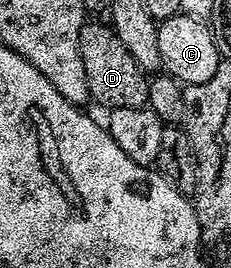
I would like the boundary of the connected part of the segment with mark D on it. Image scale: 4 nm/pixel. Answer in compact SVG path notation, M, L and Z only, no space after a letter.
M87 22L79 32L79 49L81 50L81 66L85 66L85 82L89 82L89 94L94 103L104 104L104 109L112 108L145 108L149 98L148 77L133 62L133 54L125 50L121 38L106 23Z

